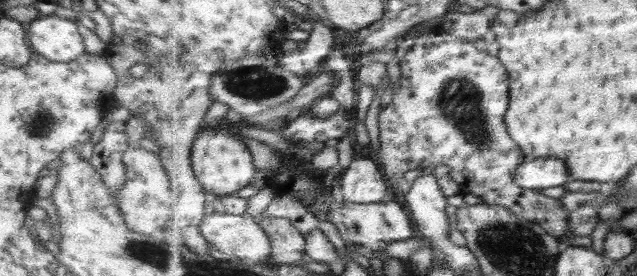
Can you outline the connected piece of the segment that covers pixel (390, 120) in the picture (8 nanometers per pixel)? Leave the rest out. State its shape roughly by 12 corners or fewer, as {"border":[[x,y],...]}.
{"border":[[440,29],[380,116],[392,188],[448,165],[461,195],[560,239],[571,213],[516,182],[500,57]]}

